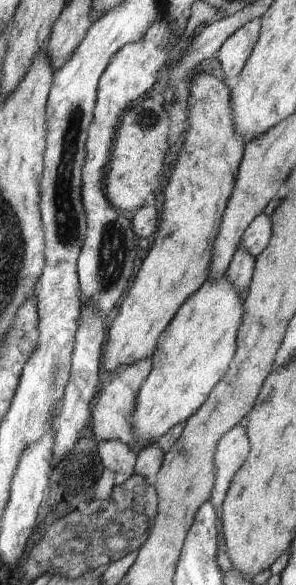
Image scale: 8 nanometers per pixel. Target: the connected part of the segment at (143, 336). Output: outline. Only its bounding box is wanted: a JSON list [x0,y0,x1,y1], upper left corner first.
[101,71,244,376]

